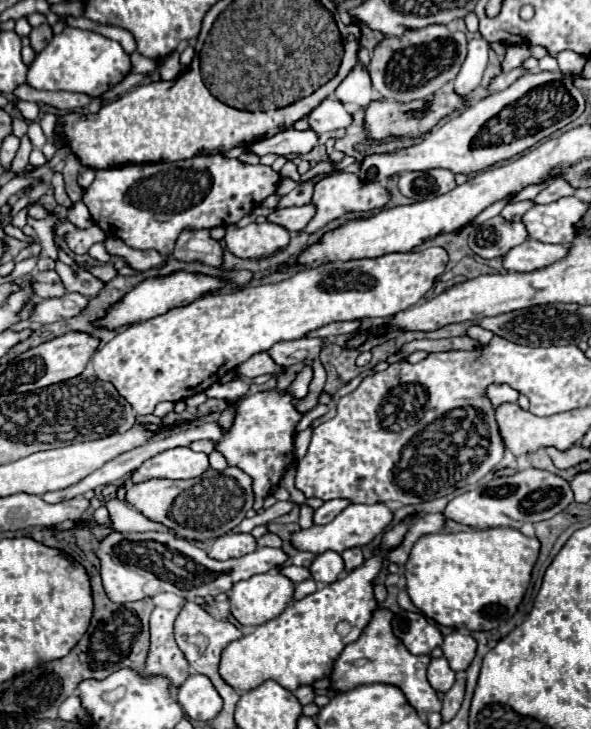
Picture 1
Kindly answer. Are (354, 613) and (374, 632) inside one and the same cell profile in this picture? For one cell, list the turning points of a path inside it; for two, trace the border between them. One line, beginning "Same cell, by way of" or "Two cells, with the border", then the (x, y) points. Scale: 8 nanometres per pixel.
Two cells, with the border (330, 676), (333, 672), (335, 661), (341, 656), (345, 647), (359, 639), (365, 627), (371, 621), (373, 613), (379, 608)

